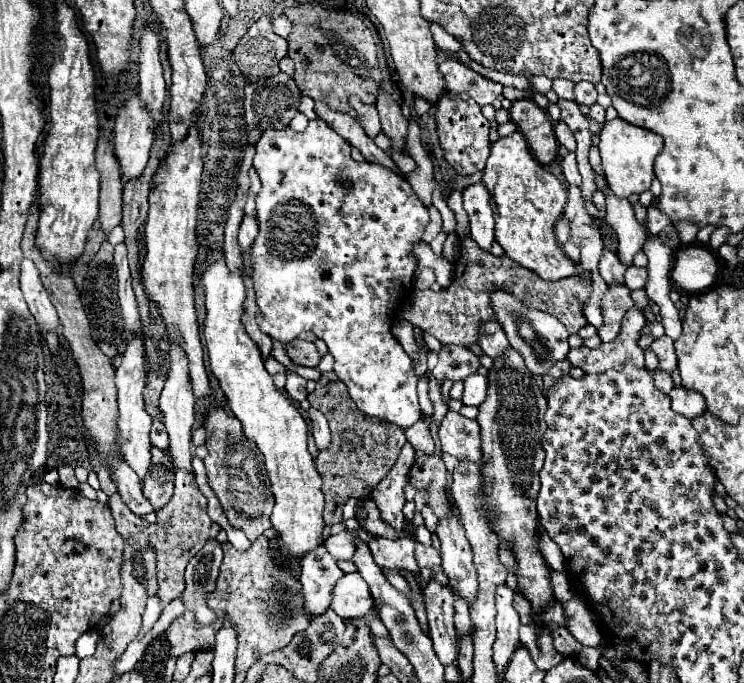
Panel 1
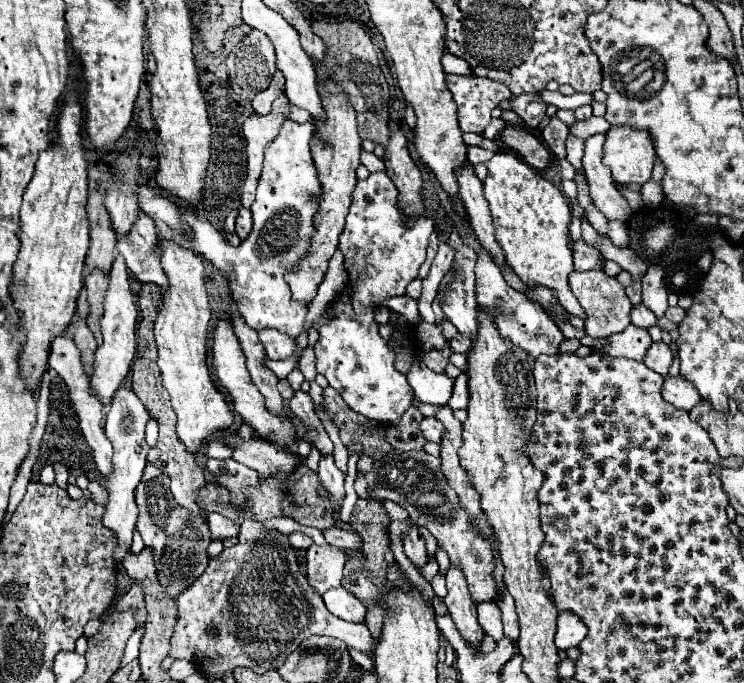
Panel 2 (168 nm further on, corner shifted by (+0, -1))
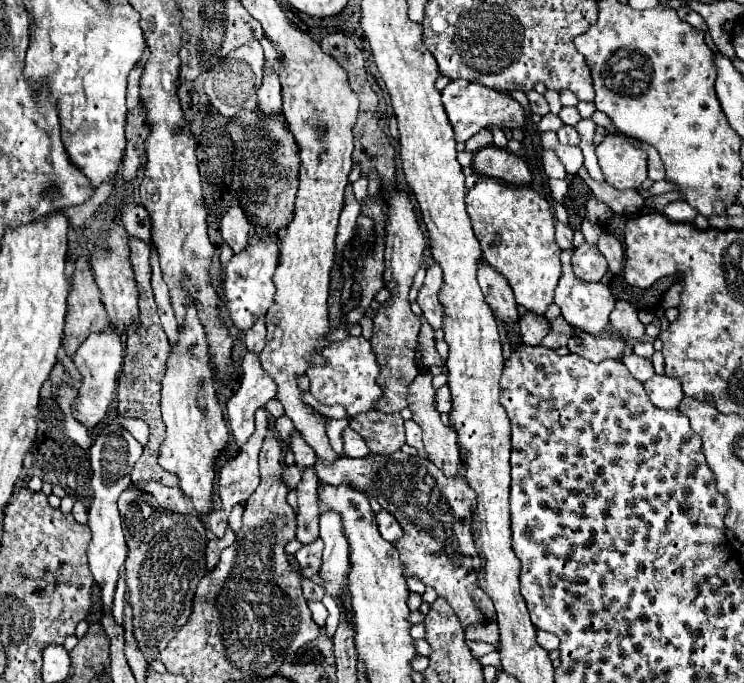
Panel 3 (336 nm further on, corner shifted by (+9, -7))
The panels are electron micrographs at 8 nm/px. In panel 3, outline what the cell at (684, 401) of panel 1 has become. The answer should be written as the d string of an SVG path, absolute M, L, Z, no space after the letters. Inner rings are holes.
M654 376L648 382L644 382L644 388L648 392L650 402L654 402L658 408L664 410L678 408L684 398L680 382L676 382L676 378L670 376Z

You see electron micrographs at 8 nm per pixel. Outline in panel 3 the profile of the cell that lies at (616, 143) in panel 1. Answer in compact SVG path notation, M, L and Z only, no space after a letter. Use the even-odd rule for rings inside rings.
M608 134L596 148L598 164L610 186L638 190L646 180L646 154L620 136Z

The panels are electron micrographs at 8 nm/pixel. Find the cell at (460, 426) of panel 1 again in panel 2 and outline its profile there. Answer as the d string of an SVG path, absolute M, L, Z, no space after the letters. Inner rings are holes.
M423 418L421 420L421 432L423 432L423 436L427 440L439 444L439 440L443 436L443 426L441 426L441 422L437 418Z

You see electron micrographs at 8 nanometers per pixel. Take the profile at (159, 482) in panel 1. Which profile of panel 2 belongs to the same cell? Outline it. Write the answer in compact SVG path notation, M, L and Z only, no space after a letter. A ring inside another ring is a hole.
M147 464L143 478L135 488L135 502L139 506L137 532L141 534L145 548L151 548L153 552L157 576L165 586L165 596L177 600L179 592L189 588L189 584L193 584L193 580L197 580L207 568L207 546L211 542L207 520L203 516L193 516L175 504L169 490L169 478L153 464Z

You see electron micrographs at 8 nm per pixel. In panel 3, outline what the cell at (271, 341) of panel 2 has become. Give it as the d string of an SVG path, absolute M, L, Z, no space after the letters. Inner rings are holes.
M260 318L256 322L256 326L252 326L252 330L246 332L246 348L250 352L260 354L260 350L262 350L262 334L266 334L266 326L264 326L264 320Z

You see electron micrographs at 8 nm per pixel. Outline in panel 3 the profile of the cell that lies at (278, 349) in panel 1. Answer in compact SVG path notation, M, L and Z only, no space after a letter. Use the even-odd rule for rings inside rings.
M282 414L282 416L276 420L274 428L276 428L280 440L288 442L288 438L290 438L290 434L292 434L292 430L294 430L294 424L292 424L292 420L290 420L286 414Z

